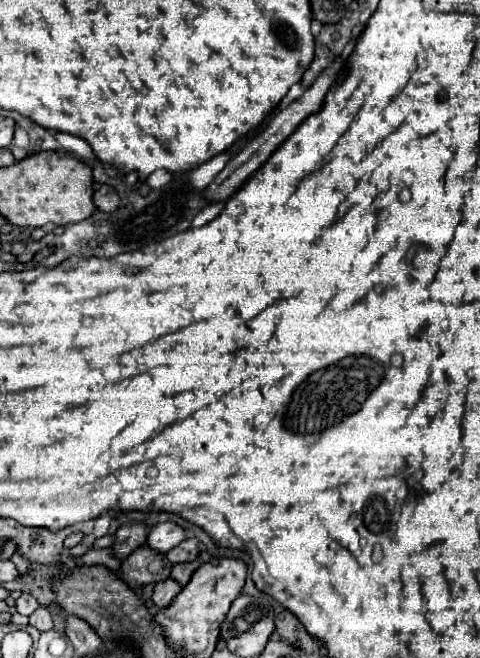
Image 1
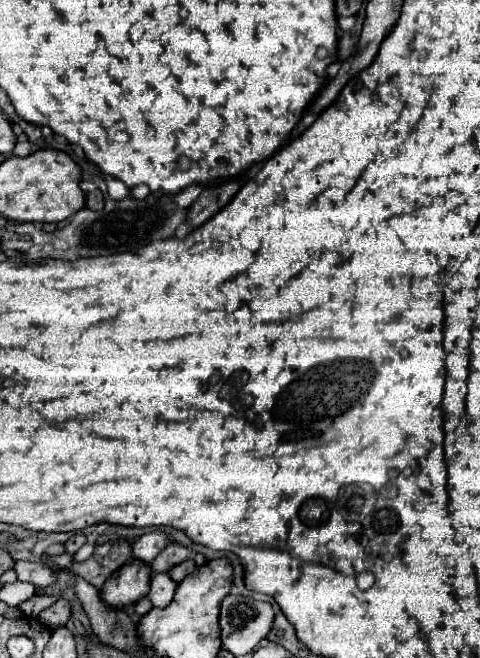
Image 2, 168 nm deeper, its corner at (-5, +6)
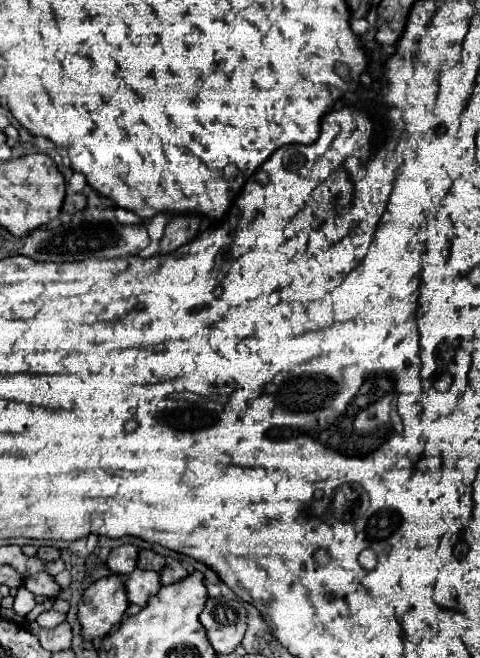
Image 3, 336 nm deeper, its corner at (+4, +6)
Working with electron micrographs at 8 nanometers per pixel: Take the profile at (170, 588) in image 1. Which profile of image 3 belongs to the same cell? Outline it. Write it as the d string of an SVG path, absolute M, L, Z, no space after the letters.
M136 568L126 580L128 600L142 606L142 608L148 604L148 600L152 596L158 594L160 588L162 588L162 584L160 584L160 574L158 572L146 572L146 570Z

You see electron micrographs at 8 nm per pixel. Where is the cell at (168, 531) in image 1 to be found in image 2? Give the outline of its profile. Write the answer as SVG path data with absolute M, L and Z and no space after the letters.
M151 532L151 534L143 534L141 538L137 538L133 542L133 558L141 560L141 562L153 562L155 556L161 552L161 548L165 548L169 544L167 536L163 532Z

